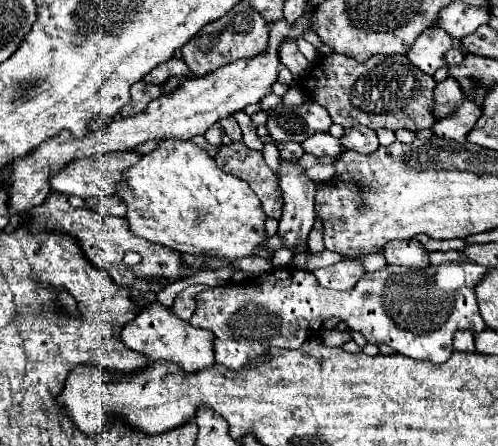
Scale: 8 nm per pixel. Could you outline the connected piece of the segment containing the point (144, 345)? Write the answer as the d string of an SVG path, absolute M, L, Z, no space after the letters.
M152 302L140 310L140 314L122 328L122 342L136 352L142 352L150 362L172 360L186 372L198 372L214 364L214 336L202 328L192 328L186 320L178 318L172 308L162 302Z

